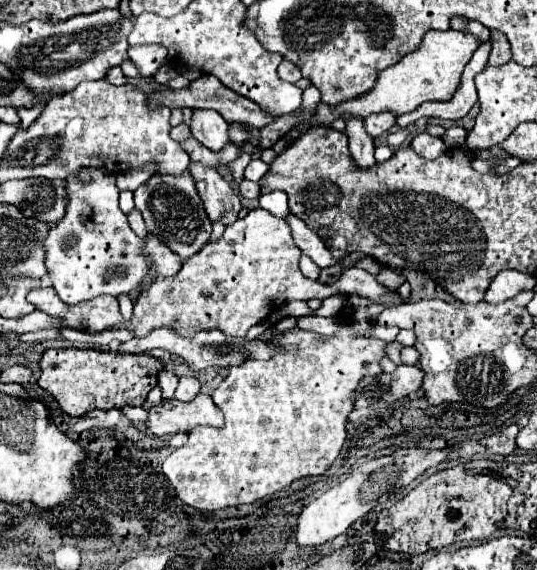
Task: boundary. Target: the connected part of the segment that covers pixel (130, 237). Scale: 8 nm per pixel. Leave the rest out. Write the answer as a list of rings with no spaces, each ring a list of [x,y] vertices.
[[[87,169],[91,181],[81,179],[81,171],[67,177],[65,217],[51,225],[45,237],[45,267],[61,301],[75,305],[97,295],[129,293],[147,275],[149,263],[143,257],[143,239],[139,239],[127,223],[127,215],[119,209],[119,189],[115,175],[107,169]]]

